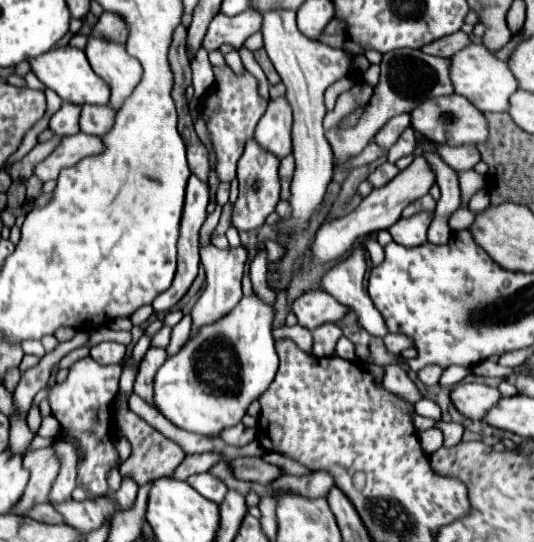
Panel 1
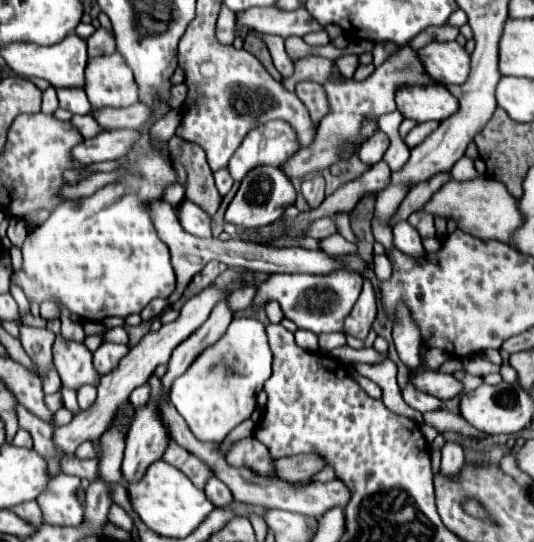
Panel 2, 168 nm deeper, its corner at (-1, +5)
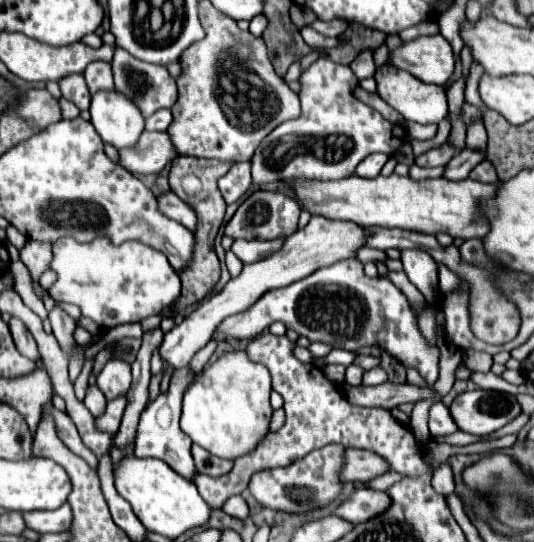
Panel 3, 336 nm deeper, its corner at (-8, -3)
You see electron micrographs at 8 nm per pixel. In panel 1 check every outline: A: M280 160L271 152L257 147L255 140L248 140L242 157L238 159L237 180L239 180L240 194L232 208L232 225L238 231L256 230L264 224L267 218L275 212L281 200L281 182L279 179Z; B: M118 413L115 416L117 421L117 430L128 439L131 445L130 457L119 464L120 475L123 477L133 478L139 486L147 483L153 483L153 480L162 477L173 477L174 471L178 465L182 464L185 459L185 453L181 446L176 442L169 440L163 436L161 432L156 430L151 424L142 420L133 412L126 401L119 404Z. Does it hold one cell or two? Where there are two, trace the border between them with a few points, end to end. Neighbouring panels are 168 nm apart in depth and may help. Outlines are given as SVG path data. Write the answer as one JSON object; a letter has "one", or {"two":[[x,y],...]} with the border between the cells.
{"A":"one","B":"one"}

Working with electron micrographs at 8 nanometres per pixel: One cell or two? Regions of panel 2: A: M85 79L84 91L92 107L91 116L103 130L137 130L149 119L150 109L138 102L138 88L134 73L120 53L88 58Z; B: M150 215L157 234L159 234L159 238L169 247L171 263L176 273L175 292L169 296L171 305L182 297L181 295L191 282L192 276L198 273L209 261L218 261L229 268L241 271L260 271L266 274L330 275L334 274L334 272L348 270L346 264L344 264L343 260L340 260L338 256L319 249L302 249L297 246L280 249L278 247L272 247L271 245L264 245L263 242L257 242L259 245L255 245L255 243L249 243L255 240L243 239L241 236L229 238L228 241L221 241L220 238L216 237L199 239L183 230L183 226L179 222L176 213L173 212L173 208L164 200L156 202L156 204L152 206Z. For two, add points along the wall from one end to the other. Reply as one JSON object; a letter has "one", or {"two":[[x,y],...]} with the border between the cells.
{"A":{"two":[[137,102],[127,106],[105,106],[92,110]]},"B":"one"}

